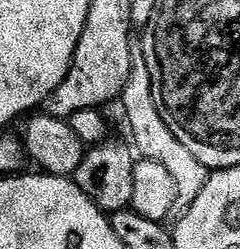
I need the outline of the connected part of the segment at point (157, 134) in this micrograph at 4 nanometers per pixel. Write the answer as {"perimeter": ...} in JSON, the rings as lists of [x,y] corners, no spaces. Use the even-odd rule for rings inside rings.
{"perimeter":[[[132,38],[129,42],[129,55],[132,56],[128,84],[122,90],[120,103],[124,110],[126,124],[130,132],[131,145],[139,157],[154,160],[164,166],[171,173],[173,182],[176,184],[176,200],[173,201],[174,212],[185,213],[186,209],[195,202],[197,196],[203,191],[210,172],[206,166],[200,164],[192,152],[180,141],[172,136],[171,130],[160,114],[156,111],[155,101],[152,100],[151,76],[148,71],[147,60],[144,59],[143,42],[140,38]]]}

